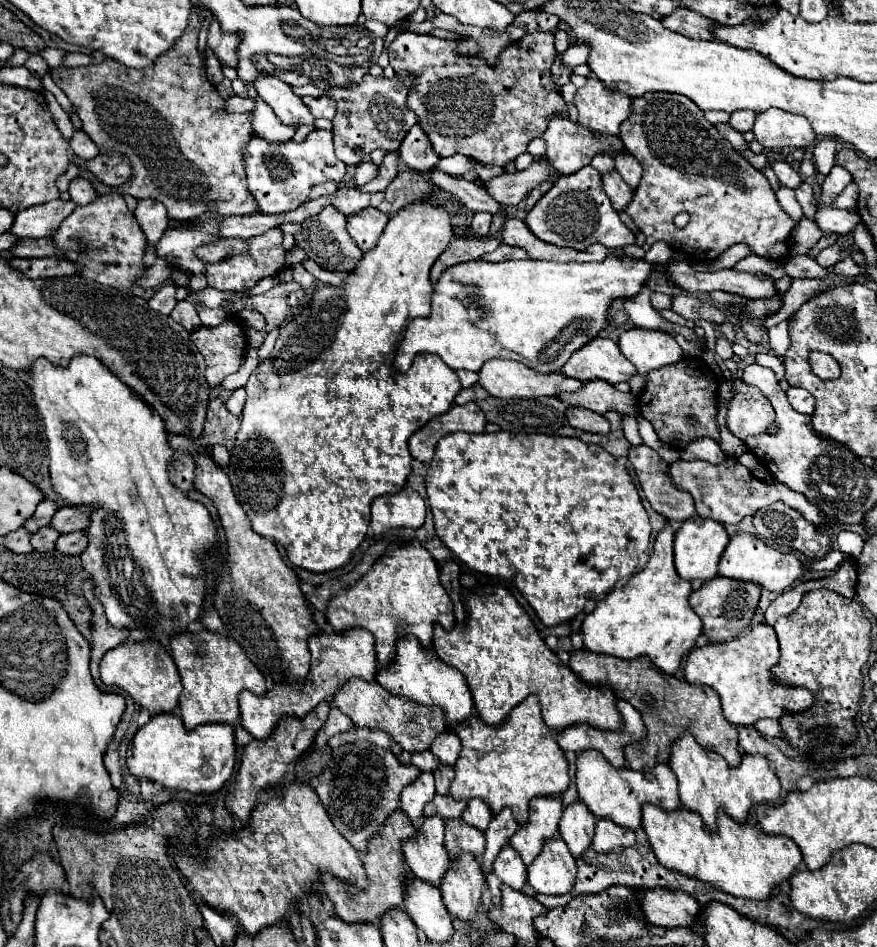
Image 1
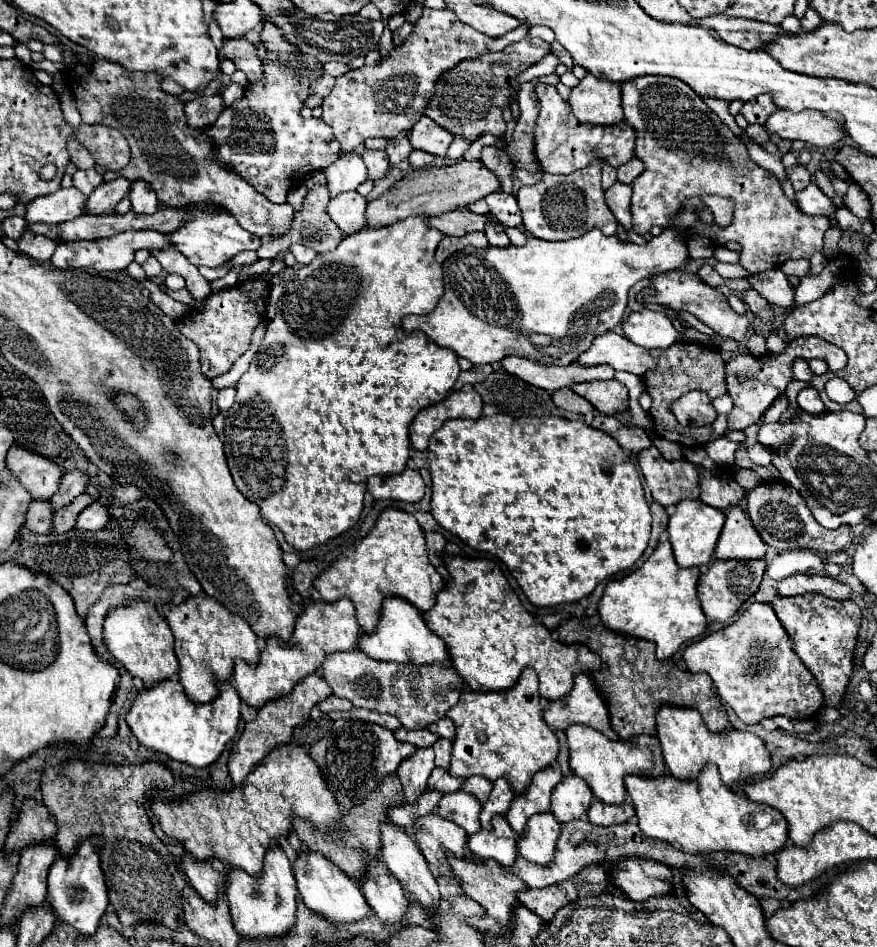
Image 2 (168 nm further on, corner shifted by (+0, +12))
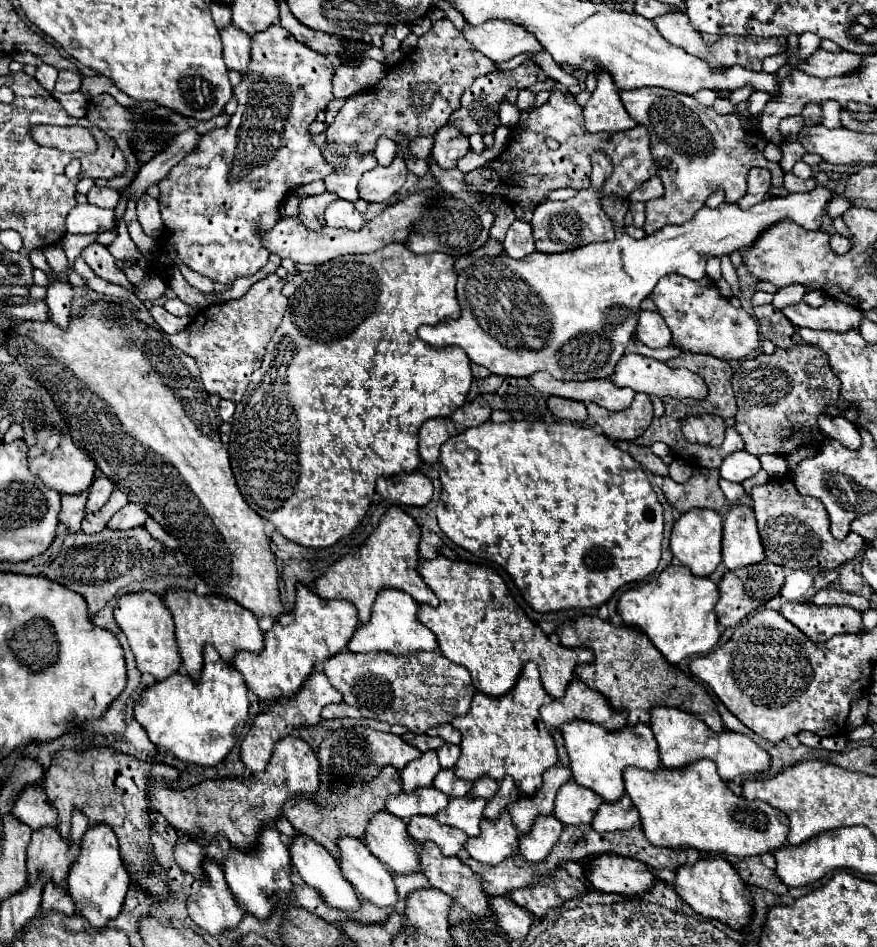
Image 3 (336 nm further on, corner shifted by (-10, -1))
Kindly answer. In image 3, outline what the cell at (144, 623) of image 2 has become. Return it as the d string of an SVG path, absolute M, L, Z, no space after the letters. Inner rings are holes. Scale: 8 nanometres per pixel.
M133 592L133 594L121 596L115 606L115 620L129 640L129 646L135 654L139 672L149 672L155 676L155 680L165 680L179 670L181 656L177 652L173 618L159 594Z

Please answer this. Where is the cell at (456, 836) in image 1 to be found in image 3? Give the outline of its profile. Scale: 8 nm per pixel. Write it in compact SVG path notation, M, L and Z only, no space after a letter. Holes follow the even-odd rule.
M451 798L447 808L435 814L441 824L463 830L467 836L479 836L479 822L483 818L483 798Z

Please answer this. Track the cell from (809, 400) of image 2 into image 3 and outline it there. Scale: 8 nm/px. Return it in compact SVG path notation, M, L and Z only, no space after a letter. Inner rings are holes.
M819 416L819 422L821 422L821 430L829 438L841 442L845 448L849 448L849 450L861 448L861 436L859 436L857 428L849 420L845 420L843 416L833 416L833 418L831 416Z

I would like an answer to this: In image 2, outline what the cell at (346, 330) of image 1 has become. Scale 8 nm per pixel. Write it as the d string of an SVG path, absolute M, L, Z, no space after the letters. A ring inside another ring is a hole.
M419 215L401 219L387 227L361 229L359 233L347 235L335 251L327 255L317 255L309 265L297 269L295 279L285 283L285 293L277 303L277 315L273 317L273 321L269 321L267 335L259 345L259 351L251 361L249 371L237 383L237 403L235 407L231 407L231 411L225 413L225 457L237 489L249 501L259 505L263 521L277 525L295 551L309 551L313 547L321 547L329 539L335 539L341 533L349 531L359 521L363 511L363 497L367 491L367 479L373 475L397 475L405 469L411 451L407 439L411 421L423 407L443 401L459 377L457 355L451 349L441 349L423 333L407 335L402 327L403 317L409 313L429 313L431 309L435 309L437 299L443 295L443 271L441 265L435 261L435 249L445 235L437 229L431 229L427 221L427 215Z

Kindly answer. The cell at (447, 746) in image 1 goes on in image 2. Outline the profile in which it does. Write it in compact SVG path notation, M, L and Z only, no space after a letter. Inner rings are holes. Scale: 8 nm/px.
M443 717L437 723L431 723L429 731L435 733L437 737L443 737L443 739L449 739L449 741L455 739L455 725L453 725L453 721L449 717Z

